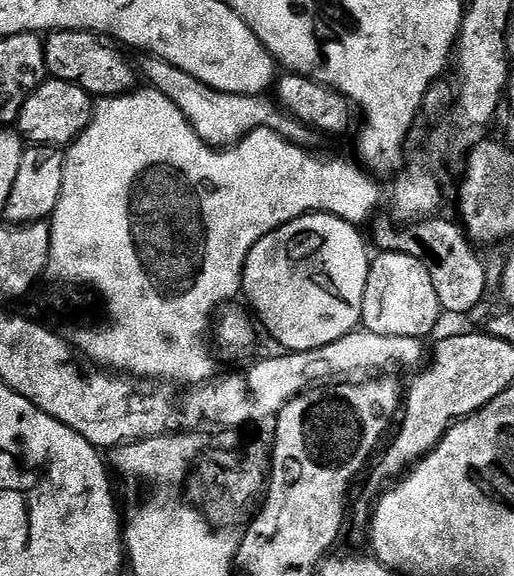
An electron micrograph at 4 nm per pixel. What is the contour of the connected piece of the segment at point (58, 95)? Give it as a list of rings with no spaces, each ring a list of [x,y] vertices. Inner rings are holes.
[[[48,77],[36,90],[27,95],[19,113],[17,130],[28,143],[36,146],[70,147],[85,132],[95,113],[92,95],[86,94],[77,84],[69,84],[60,78]]]

